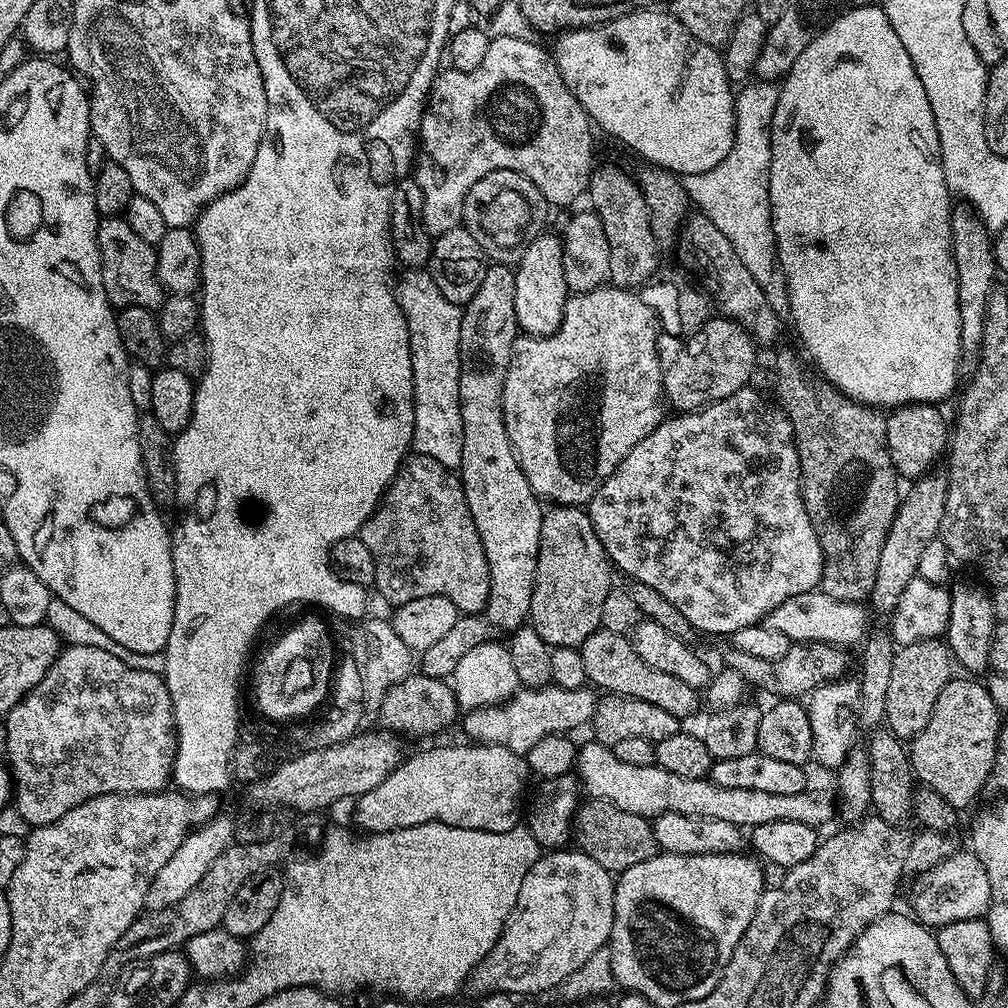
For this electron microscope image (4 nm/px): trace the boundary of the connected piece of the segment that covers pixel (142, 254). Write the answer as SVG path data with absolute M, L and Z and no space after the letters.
M105 216L98 226L98 250L100 251L100 269L102 270L102 286L106 290L106 298L113 309L119 310L130 306L142 306L153 310L159 309L165 301L166 289L160 284L156 273L156 250L153 245L142 242L134 230L126 223L123 216Z

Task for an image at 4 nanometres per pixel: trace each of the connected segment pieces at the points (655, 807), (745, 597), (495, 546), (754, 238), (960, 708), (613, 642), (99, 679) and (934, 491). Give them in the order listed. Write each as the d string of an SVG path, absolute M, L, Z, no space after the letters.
M581 743L576 753L575 775L579 786L593 800L609 800L630 814L655 818L673 812L702 818L722 818L744 830L757 828L762 822L806 822L819 829L828 824L838 812L833 793L809 790L802 794L761 794L758 790L720 788L711 779L687 780L670 774L670 770L650 766L630 766L613 754L606 744Z
M745 386L730 394L730 398L716 400L694 412L669 415L650 434L646 434L646 438L642 438L642 442L638 442L638 446L634 446L634 450L626 454L626 458L622 458L614 474L610 474L606 482L602 482L600 489L586 505L588 517L592 519L594 530L615 571L625 572L628 580L637 580L658 590L658 594L662 594L666 602L674 602L674 606L682 610L682 618L686 618L686 622L690 622L690 626L700 634L709 632L712 636L731 637L732 633L742 630L742 626L761 623L775 608L782 606L786 598L813 591L824 578L822 546L810 522L810 514L806 514L806 502L800 489L800 463L792 427L788 415L769 400L759 396L752 386Z
M489 263L486 274L482 278L482 286L478 286L478 294L474 294L474 298L470 298L470 302L462 308L464 317L460 335L460 381L458 382L462 410L462 462L458 475L460 481L464 483L466 502L470 506L470 514L478 530L478 538L482 538L482 550L486 550L486 562L490 566L490 598L484 611L477 612L475 616L464 616L440 641L434 642L434 646L425 650L422 654L422 660L424 660L422 672L425 676L451 677L454 666L458 666L458 658L462 658L466 650L479 644L499 641L515 632L528 620L540 545L538 534L542 530L544 512L542 507L540 508L541 501L535 490L530 486L530 482L526 482L526 474L520 468L520 460L506 434L504 421L502 394L506 382L506 370L510 366L512 357L512 347L518 335L514 314L515 281L515 271L509 265Z
M757 79L756 84L748 82L743 85L735 93L736 97L736 129L734 130L734 142L730 154L726 154L726 158L722 158L722 162L718 162L718 166L714 166L714 170L706 170L702 174L690 174L683 177L684 189L688 195L689 201L699 211L706 214L706 218L710 218L710 222L714 222L714 226L718 226L718 230L722 230L722 234L726 234L726 238L730 238L730 242L734 245L734 251L738 253L738 258L742 258L742 266L746 266L746 270L750 270L754 282L765 286L771 285L772 275L777 275L778 261L776 258L776 239L774 238L774 230L772 229L772 207L770 206L770 190L768 183L770 182L770 154L772 153L772 123L774 122L774 110L778 110L778 98L780 97L780 84L771 80Z
M953 678L942 686L930 722L910 740L910 759L915 779L934 794L940 794L954 809L964 807L989 783L1002 711L983 683L976 678Z
M600 627L594 634L590 634L590 638L586 638L586 642L580 644L579 649L588 684L601 693L633 696L642 702L650 702L650 706L666 710L666 714L681 718L694 715L696 707L702 704L702 696L697 689L686 686L686 682L681 682L662 670L654 670L654 666L647 662L642 662L625 633Z
M69 644L38 682L2 720L6 730L6 763L14 785L14 807L32 828L58 822L62 814L92 798L119 792L163 792L176 761L176 723L164 677L126 666L126 662L93 646Z
M947 471L925 472L923 476L915 477L913 484L916 485L909 492L903 493L898 510L894 514L894 522L890 522L886 542L882 542L882 554L878 554L878 574L874 574L870 597L870 606L874 612L876 610L884 614L892 613L898 606L898 598L902 598L902 590L906 590L907 584L917 576L921 553L931 539L940 535L940 523L948 493Z

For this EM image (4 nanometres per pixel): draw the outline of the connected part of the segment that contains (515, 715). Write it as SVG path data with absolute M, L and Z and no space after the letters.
M555 686L547 688L525 688L521 687L503 704L495 704L489 708L473 708L467 713L464 720L464 732L469 736L469 741L477 744L497 744L521 754L527 754L534 748L539 748L543 740L548 736L559 736L561 734L572 734L575 728L580 728L591 721L592 715L596 713L598 696L591 687L585 686L578 690L562 690Z

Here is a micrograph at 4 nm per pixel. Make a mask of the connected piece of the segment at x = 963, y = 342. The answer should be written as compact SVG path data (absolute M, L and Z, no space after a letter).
M956 206L952 209L952 253L958 274L958 310L960 311L960 363L961 373L975 369L980 359L982 326L986 322L986 302L994 287L992 279L998 276L992 249L993 237L988 227L980 221L974 209Z

